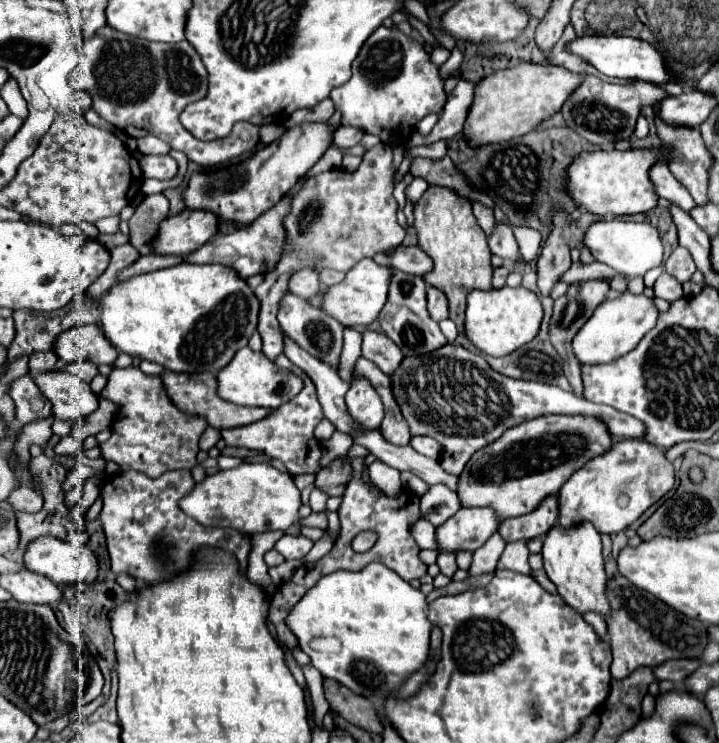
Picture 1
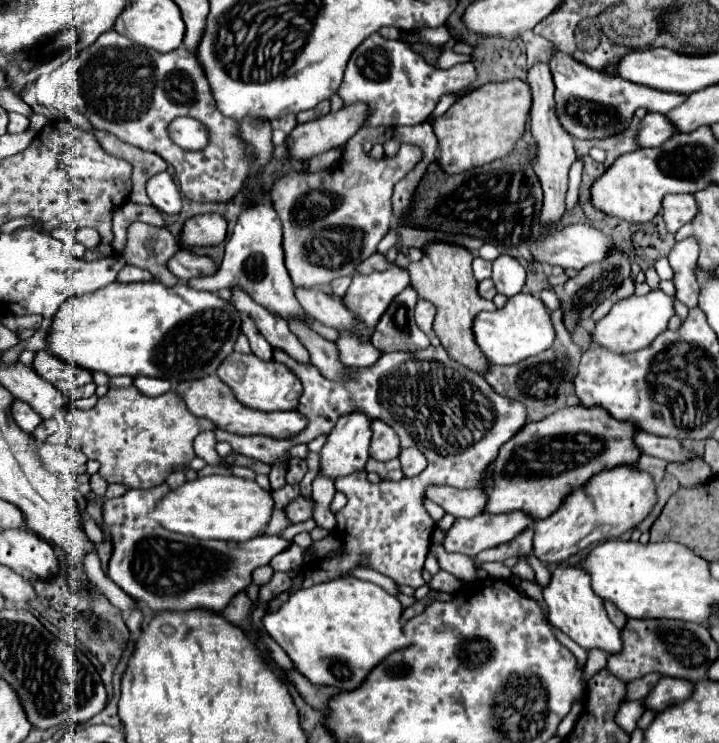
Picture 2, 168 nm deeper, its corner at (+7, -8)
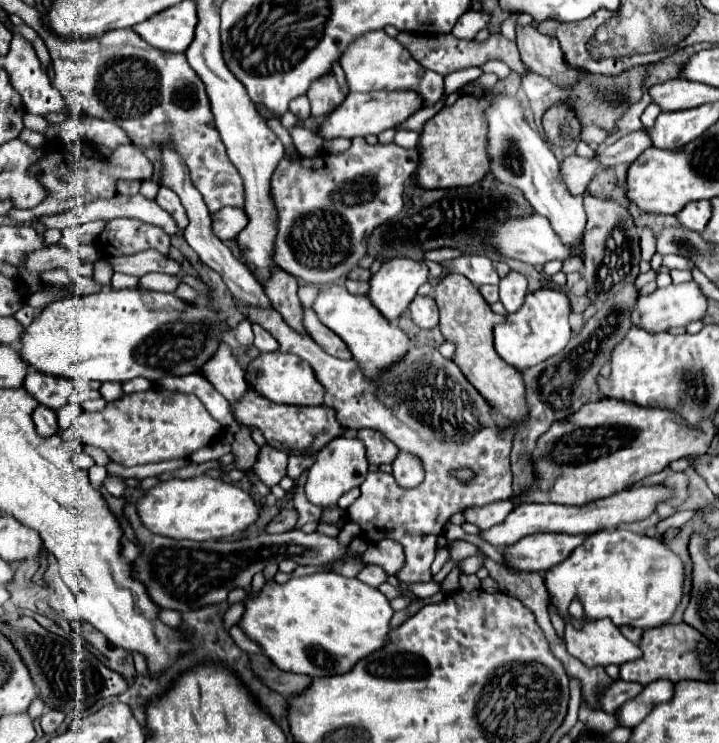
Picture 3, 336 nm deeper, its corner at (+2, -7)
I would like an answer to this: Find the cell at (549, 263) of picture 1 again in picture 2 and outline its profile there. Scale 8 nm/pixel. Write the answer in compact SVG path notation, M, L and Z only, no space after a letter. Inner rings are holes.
M535 64L529 70L527 84L531 88L533 104L529 112L529 128L537 144L537 160L535 160L535 174L539 176L541 188L545 192L543 200L543 212L541 212L541 222L543 226L549 226L551 222L559 220L565 212L565 194L567 194L567 174L571 164L575 162L575 150L573 150L573 138L571 134L559 124L559 118L555 114L555 100L553 100L553 80L547 64Z

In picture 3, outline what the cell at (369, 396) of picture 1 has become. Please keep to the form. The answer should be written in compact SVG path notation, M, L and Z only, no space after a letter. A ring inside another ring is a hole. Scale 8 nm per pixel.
M346 435L332 439L322 451L316 455L316 465L308 469L308 481L306 481L306 495L308 501L320 507L336 507L336 501L342 493L360 487L362 481L368 475L368 459L366 459L366 447L360 439L346 439Z

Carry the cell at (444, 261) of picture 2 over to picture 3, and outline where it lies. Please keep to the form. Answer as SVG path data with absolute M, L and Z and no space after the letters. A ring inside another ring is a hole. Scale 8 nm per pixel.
M448 273L442 277L434 287L432 297L440 307L440 331L446 341L456 343L454 361L464 371L466 379L498 409L496 421L500 427L504 427L504 421L500 419L510 419L510 423L516 423L520 415L524 415L524 383L520 379L520 371L502 361L492 343L494 325L502 323L506 317L494 313L480 295L478 287L458 273Z

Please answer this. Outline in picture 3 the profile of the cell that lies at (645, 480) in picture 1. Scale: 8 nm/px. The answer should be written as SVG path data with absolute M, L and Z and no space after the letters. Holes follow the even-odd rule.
M536 533L520 539L520 543L514 543L512 547L504 547L502 553L506 561L520 569L520 571L548 571L556 563L562 563L578 545L584 543L588 535L552 535L552 533Z

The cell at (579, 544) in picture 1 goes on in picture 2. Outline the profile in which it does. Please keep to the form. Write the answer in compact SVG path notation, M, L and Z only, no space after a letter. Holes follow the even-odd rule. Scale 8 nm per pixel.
M567 566L557 568L551 576L551 584L543 590L545 602L549 606L549 622L557 626L561 632L565 632L573 642L577 642L585 650L599 648L607 654L621 652L621 634L607 618L605 606L601 604L601 598L595 596L591 590L591 578L585 574L579 566Z

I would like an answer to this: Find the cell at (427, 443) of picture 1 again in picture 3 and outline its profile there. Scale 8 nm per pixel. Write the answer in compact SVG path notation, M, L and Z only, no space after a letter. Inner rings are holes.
M400 453L392 463L394 479L400 487L416 487L424 481L424 465L412 453Z

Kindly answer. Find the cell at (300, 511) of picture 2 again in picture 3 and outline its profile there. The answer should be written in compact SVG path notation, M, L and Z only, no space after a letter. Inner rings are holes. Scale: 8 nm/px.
M282 507L280 513L266 525L268 533L284 533L284 531L292 531L298 523L298 511L292 507Z

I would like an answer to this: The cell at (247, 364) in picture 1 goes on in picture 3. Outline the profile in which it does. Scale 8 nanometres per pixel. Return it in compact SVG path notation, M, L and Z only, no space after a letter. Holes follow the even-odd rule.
M280 351L266 353L256 357L248 369L246 369L246 381L248 385L264 395L266 399L274 403L284 403L284 405L322 405L322 393L324 389L316 381L316 375L312 367L304 361L300 361L296 355L284 355Z

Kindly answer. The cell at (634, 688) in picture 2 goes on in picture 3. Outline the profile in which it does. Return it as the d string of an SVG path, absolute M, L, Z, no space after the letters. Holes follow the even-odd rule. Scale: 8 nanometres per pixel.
M618 679L616 683L612 683L604 695L600 697L600 705L602 705L602 711L606 713L616 713L628 699L634 699L636 695L640 695L640 691L644 689L644 685L640 683L628 683L628 681L622 681Z

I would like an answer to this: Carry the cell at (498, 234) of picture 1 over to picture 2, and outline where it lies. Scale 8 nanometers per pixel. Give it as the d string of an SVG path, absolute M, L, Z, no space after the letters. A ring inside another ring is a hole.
M499 256L493 262L493 282L499 294L511 298L525 286L525 268L511 256Z

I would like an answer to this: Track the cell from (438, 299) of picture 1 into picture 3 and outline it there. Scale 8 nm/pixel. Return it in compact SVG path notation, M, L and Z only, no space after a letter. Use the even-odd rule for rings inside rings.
M414 297L414 301L410 303L410 313L412 313L412 321L420 327L420 329L434 329L438 325L438 305L432 297Z

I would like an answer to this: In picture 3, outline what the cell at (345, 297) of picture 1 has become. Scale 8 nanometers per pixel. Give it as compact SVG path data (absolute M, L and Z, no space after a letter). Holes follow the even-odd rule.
M390 259L372 277L368 299L384 315L394 321L416 297L416 291L428 279L428 267L412 259Z

